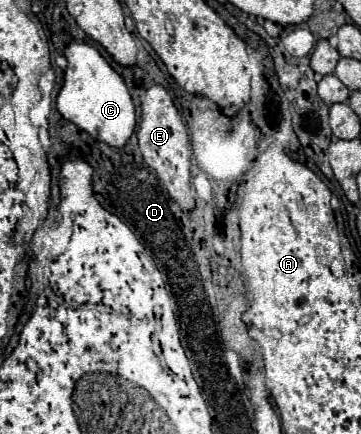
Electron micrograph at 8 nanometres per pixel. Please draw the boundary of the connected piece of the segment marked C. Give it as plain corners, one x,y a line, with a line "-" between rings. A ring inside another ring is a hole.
81,41
71,43
65,49
65,55
69,59
69,67
65,71
65,85
55,101
57,111
65,121
89,133
93,139
121,149
137,127
135,107
125,81
121,79
121,75
115,73
115,69
93,45

